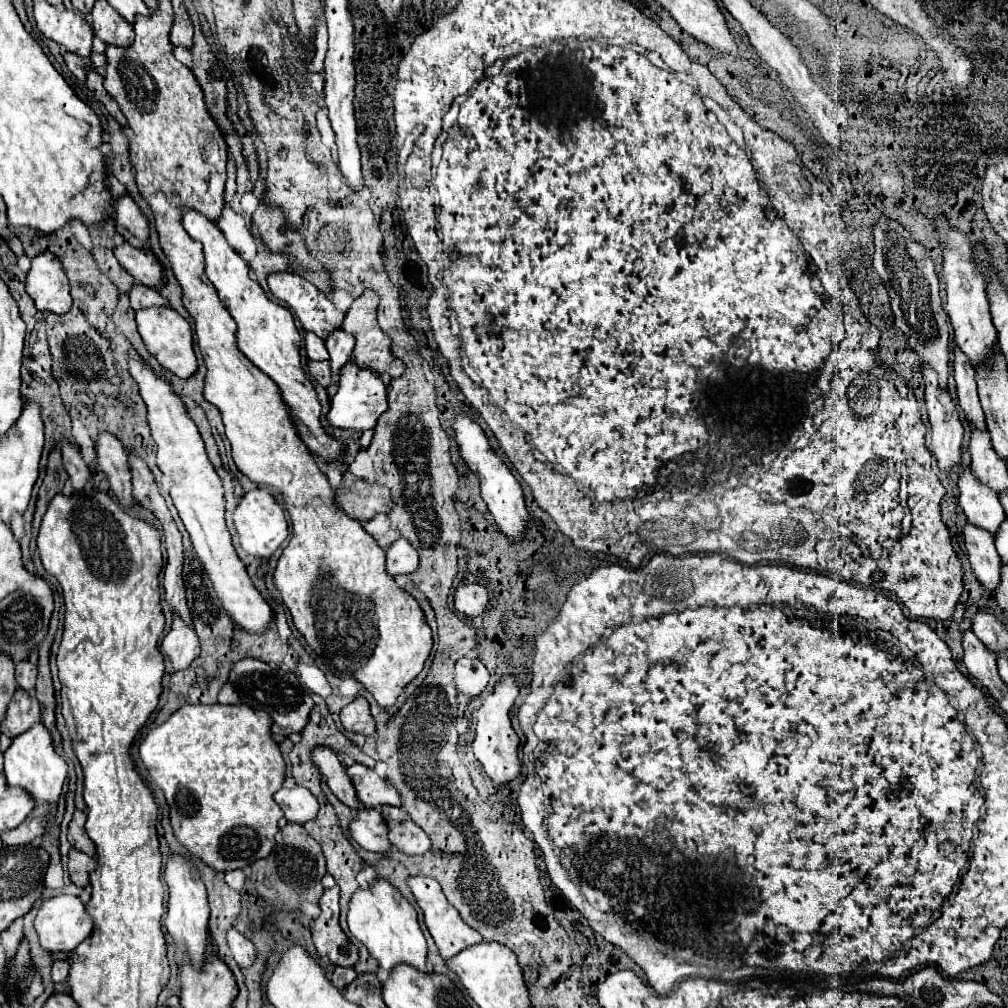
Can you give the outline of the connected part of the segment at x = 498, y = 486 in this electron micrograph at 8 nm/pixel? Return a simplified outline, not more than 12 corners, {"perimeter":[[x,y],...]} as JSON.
{"perimeter":[[456,411],[460,457],[482,499],[512,539],[524,535],[522,487],[492,451],[482,427]]}

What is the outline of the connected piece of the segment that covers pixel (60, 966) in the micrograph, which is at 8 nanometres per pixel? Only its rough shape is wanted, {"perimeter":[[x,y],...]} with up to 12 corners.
{"perimeter":[[54,961],[52,981],[64,981],[70,969],[68,961]]}

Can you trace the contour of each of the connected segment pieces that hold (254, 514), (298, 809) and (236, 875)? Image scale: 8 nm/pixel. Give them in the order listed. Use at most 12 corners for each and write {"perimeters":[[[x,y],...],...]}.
{"perimeters":[[[254,489],[234,511],[240,547],[268,559],[288,535],[284,509]],[[282,787],[274,801],[292,823],[308,823],[318,801],[306,787]],[[228,871],[226,883],[240,891],[244,885],[244,873]]]}

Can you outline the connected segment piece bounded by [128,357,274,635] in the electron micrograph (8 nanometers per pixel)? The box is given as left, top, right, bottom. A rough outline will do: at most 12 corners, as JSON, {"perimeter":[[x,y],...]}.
{"perimeter":[[128,357],[158,467],[236,627],[274,613],[224,521],[224,489],[168,379]]}

